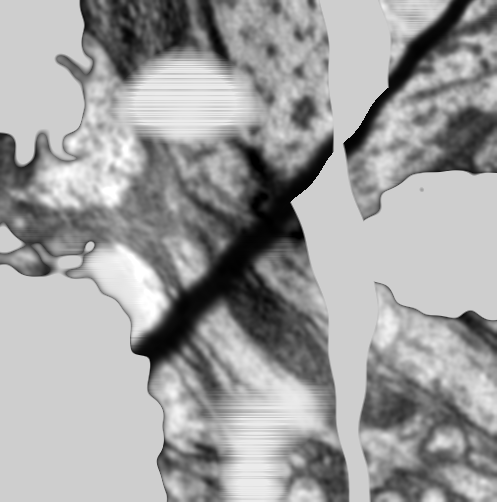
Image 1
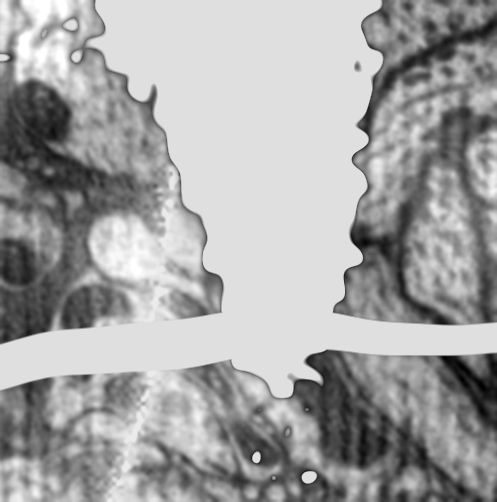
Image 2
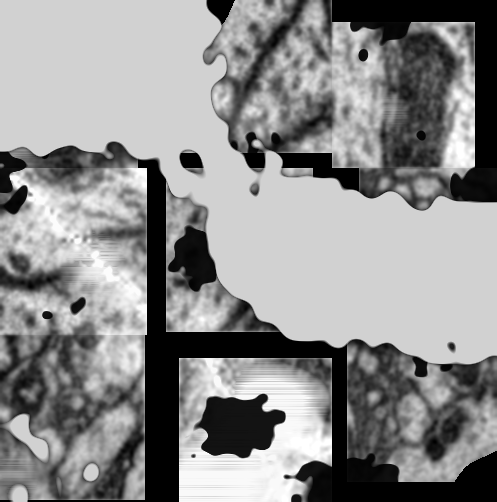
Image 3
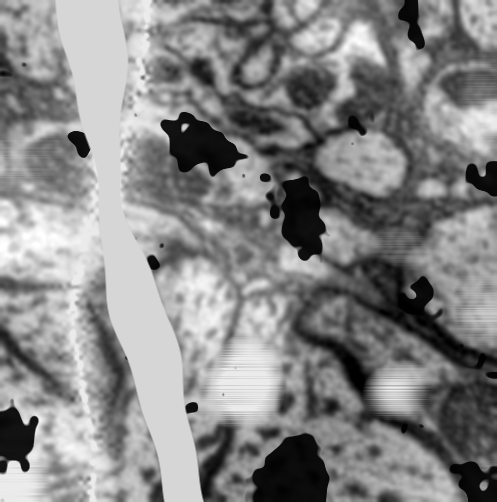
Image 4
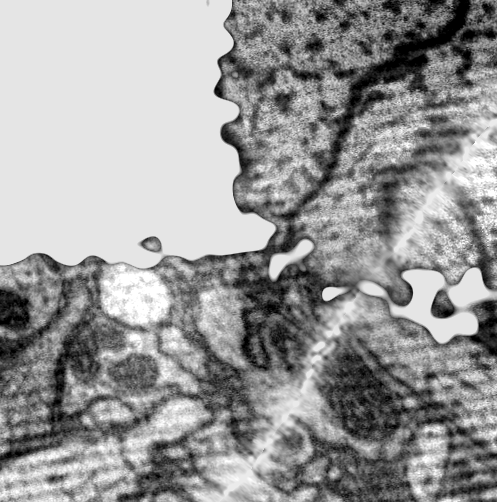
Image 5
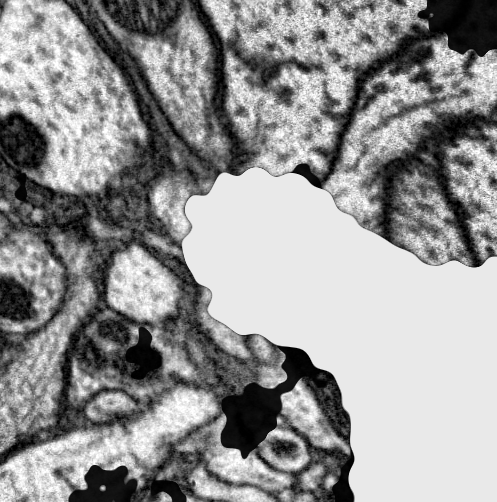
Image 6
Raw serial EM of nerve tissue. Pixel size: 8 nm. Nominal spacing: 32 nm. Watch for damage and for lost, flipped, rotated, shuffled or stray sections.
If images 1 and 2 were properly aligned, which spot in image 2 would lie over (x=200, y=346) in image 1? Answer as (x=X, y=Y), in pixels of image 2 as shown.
(x=230, y=382)

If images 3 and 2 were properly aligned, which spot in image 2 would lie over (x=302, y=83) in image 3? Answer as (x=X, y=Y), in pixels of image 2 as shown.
(x=432, y=256)

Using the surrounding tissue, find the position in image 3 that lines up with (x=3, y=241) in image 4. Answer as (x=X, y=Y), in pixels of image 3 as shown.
(x=338, y=38)

